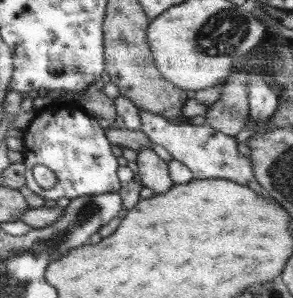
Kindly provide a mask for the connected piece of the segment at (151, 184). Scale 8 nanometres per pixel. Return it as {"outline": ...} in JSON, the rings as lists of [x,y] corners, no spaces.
{"outline":[[[143,149],[138,153],[137,171],[139,179],[144,187],[152,189],[155,193],[161,194],[169,192],[175,184],[172,181],[169,162],[159,158],[151,149]]]}

